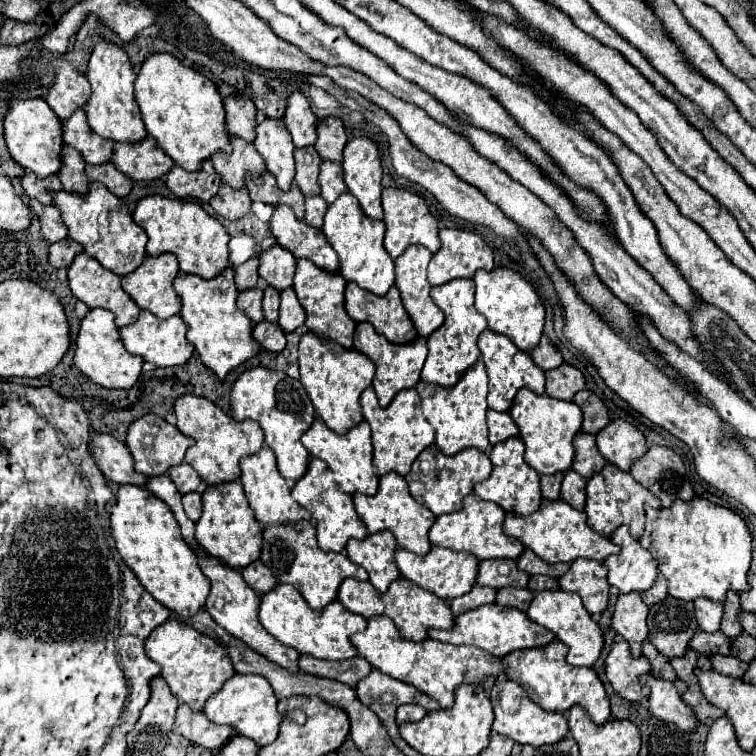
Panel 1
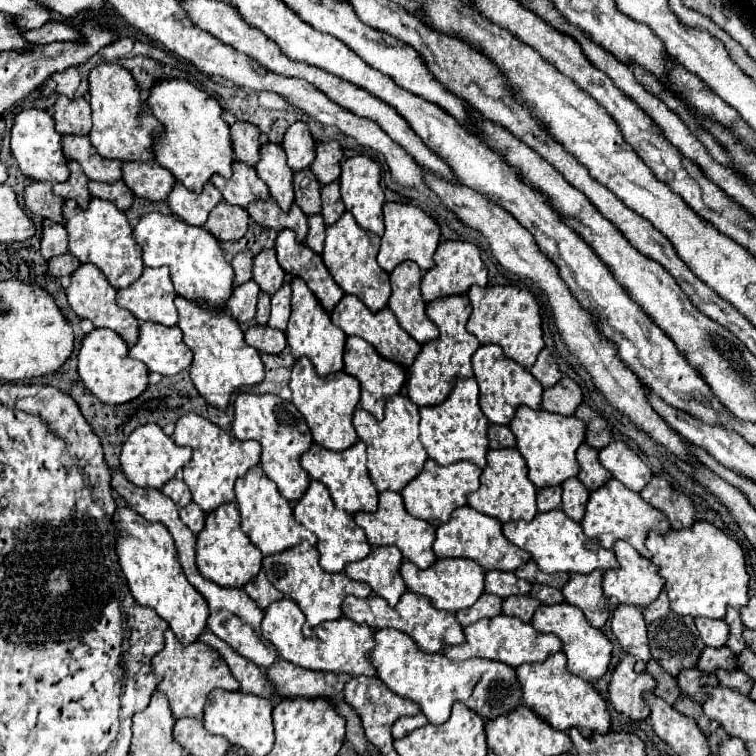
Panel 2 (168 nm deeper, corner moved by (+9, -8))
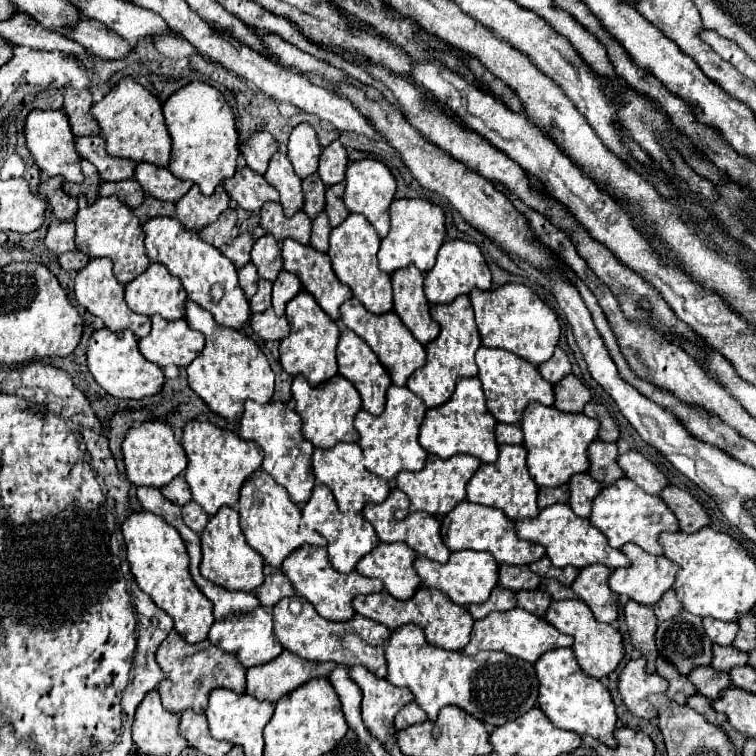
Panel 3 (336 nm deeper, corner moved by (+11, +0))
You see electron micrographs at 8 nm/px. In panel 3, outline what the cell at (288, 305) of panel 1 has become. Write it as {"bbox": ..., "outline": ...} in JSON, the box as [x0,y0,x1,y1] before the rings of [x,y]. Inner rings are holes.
{"bbox":[272,271,302,315],"outline":[[[282,271],[278,275],[278,279],[274,281],[274,289],[272,289],[272,307],[276,309],[276,313],[284,315],[284,307],[286,303],[296,297],[296,293],[302,291],[302,283],[300,279],[296,279],[292,273]]]}

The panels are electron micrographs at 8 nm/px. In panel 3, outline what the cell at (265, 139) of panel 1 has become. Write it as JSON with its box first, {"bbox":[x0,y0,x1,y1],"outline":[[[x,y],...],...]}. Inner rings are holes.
{"bbox":[264,153,304,217],"outline":[[[276,153],[276,157],[272,157],[264,177],[268,183],[272,183],[278,189],[280,205],[284,207],[286,217],[292,217],[294,213],[302,211],[302,207],[304,207],[302,179],[296,177],[292,163],[288,161],[288,157],[284,153]]]}

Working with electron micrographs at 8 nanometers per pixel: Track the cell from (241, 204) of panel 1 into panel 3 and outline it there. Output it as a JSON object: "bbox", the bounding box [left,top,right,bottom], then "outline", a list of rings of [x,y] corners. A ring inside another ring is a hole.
{"bbox":[198,209,236,247],"outline":[[[228,209],[228,211],[224,211],[220,217],[218,217],[218,221],[214,221],[212,225],[208,225],[208,227],[204,227],[198,235],[206,241],[206,243],[210,243],[210,245],[214,245],[214,247],[222,247],[222,245],[226,245],[228,241],[230,241],[230,235],[232,235],[232,229],[234,229],[234,225],[236,225],[236,213],[232,211],[232,209]]]}

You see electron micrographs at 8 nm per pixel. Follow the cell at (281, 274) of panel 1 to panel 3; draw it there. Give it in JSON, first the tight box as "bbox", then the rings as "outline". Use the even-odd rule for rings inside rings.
{"bbox":[252,235,282,281],"outline":[[[264,235],[254,243],[252,249],[252,263],[256,265],[260,277],[274,281],[282,271],[282,255],[280,243],[272,235]]]}

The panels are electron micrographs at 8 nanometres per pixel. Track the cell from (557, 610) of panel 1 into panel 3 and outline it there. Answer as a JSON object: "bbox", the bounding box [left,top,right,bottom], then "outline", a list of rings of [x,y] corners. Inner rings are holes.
{"bbox":[546,599,624,679],"outline":[[[572,599],[572,601],[554,601],[546,613],[546,619],[560,631],[566,635],[574,637],[574,653],[578,659],[578,665],[582,667],[582,671],[590,677],[596,679],[604,679],[608,677],[618,663],[624,657],[624,645],[622,645],[622,635],[608,623],[600,623],[594,619],[590,607],[580,601],[580,599]]]}

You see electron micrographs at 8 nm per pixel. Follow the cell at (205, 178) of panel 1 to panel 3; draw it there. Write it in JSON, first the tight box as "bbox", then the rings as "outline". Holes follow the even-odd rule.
{"bbox":[176,185,230,231],"outline":[[[194,185],[178,203],[176,203],[176,219],[194,231],[200,231],[204,225],[214,223],[220,213],[230,207],[230,197],[224,185],[218,185],[212,197],[204,197],[200,187]]]}

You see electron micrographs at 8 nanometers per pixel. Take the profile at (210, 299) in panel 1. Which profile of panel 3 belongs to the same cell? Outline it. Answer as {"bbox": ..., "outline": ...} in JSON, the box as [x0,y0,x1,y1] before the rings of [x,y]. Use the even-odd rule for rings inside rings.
{"bbox":[186,303,274,423],"outline":[[[186,303],[186,321],[192,329],[202,331],[206,337],[206,345],[202,353],[186,367],[188,383],[194,392],[212,413],[220,415],[228,423],[234,423],[244,413],[244,403],[248,399],[266,405],[274,395],[274,373],[268,365],[268,359],[258,349],[258,345],[246,337],[244,333],[218,325],[214,317],[196,303]]]}

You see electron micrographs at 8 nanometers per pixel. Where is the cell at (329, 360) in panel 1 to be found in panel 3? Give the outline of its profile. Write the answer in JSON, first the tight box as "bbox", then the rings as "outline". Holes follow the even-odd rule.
{"bbox":[292,375,362,449],"outline":[[[334,375],[332,381],[312,387],[304,377],[294,377],[292,395],[294,395],[294,411],[302,417],[302,435],[314,447],[330,449],[338,441],[360,439],[358,431],[354,429],[354,415],[360,411],[362,401],[360,395],[356,393],[356,387],[348,379]]]}

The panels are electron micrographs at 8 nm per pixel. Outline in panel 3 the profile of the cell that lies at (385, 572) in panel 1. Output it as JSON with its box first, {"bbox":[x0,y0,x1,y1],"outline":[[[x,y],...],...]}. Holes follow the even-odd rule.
{"bbox":[356,543,420,599],"outline":[[[380,543],[358,561],[356,571],[364,577],[380,579],[392,597],[410,599],[420,587],[420,577],[412,567],[414,559],[416,551],[404,543]]]}

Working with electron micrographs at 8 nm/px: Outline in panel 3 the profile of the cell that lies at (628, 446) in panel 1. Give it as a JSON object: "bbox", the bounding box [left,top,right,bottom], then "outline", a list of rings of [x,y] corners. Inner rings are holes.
{"bbox":[618,451,668,495],"outline":[[[628,451],[618,457],[618,465],[622,467],[624,475],[640,485],[650,495],[660,495],[664,487],[668,487],[668,479],[658,471],[654,463],[650,463],[638,451]]]}

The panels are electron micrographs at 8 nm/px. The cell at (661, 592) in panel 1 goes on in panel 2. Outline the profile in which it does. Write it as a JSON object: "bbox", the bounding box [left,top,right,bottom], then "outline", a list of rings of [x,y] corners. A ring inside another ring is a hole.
{"bbox":[642,591,670,623],"outline":[[[662,591],[656,601],[652,601],[652,603],[646,605],[646,607],[642,607],[642,615],[644,615],[644,619],[650,623],[650,621],[654,621],[654,619],[658,619],[658,617],[664,617],[664,615],[668,613],[668,609],[670,609],[670,607],[668,607],[668,597],[666,597],[666,593]]]}

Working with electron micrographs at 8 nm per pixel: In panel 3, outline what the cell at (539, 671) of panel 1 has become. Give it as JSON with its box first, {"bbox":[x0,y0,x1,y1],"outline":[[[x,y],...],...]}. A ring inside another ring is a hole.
{"bbox":[536,649,616,747],"outline":[[[552,649],[544,653],[544,657],[540,657],[536,663],[536,675],[540,681],[538,707],[556,727],[574,731],[578,735],[590,735],[608,747],[616,747],[616,707],[612,697],[598,679],[586,675],[580,669],[572,649]]]}

